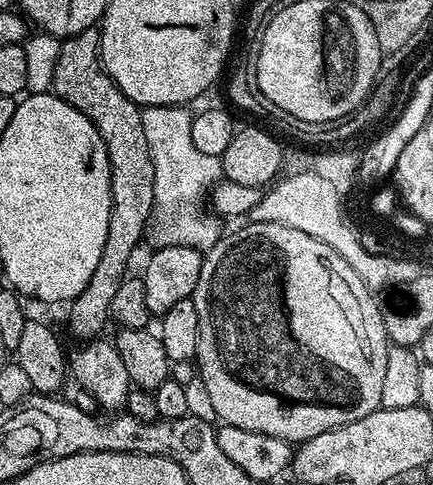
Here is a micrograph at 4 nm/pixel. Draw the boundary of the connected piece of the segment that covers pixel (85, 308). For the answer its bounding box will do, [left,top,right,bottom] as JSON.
[51,28,154,342]

